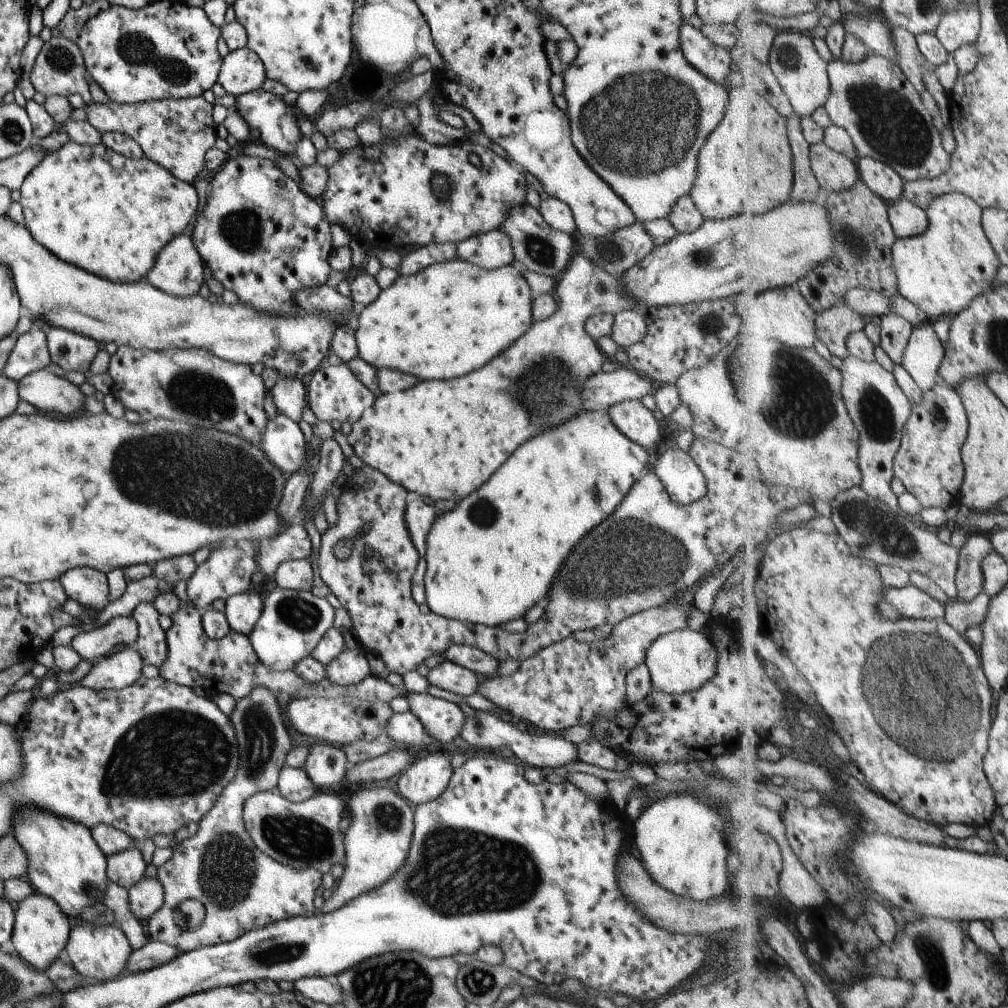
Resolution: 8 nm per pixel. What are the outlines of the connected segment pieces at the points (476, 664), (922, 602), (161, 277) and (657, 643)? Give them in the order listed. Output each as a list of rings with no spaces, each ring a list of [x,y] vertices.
[[[449,645],[440,655],[443,655],[447,661],[462,666],[481,678],[495,677],[498,674],[496,670],[499,661],[471,645]]]
[[[911,584],[900,588],[887,585],[881,600],[893,605],[903,619],[943,619],[945,616],[944,606]]]
[[[183,232],[174,236],[156,254],[153,266],[148,270],[144,280],[161,292],[174,297],[190,297],[204,292],[203,262],[193,246],[189,233]]]
[[[685,626],[658,636],[647,647],[643,664],[648,668],[653,689],[671,694],[697,690],[716,667],[716,650],[705,634]]]

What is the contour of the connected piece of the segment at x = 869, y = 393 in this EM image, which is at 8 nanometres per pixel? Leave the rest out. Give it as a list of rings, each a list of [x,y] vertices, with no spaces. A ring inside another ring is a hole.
[[[849,355],[842,361],[844,384],[843,396],[852,421],[860,432],[860,467],[863,473],[861,488],[873,499],[898,510],[899,498],[891,490],[891,482],[896,477],[894,462],[902,447],[904,430],[914,412],[914,404],[906,391],[898,383],[896,376],[879,361],[864,361]]]

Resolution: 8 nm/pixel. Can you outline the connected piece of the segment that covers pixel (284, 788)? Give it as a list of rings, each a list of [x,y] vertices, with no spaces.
[[[285,764],[279,771],[275,789],[284,799],[292,803],[303,802],[317,792],[303,768],[294,769]]]

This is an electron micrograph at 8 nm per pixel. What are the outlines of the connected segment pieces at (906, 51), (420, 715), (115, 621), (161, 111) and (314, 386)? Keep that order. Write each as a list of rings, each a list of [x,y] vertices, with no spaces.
[[[903,27],[894,28],[894,41],[898,47],[897,63],[907,75],[907,78],[921,93],[925,90],[925,74],[937,72],[937,65],[933,64],[922,52],[917,37]]]
[[[425,691],[407,692],[405,699],[409,705],[409,712],[419,719],[426,733],[439,747],[445,746],[460,734],[466,716],[459,709],[459,705],[433,697]]]
[[[131,615],[114,616],[107,623],[89,632],[79,632],[70,641],[70,647],[81,659],[107,655],[117,644],[132,646],[138,635],[136,622]]]
[[[187,97],[184,99],[161,99],[140,103],[114,103],[109,100],[105,104],[90,101],[85,104],[85,121],[89,122],[97,132],[119,133],[132,138],[143,151],[145,157],[162,166],[176,179],[199,185],[204,175],[204,154],[214,146],[214,140],[220,133],[211,121],[212,104],[203,97]]]
[[[323,363],[314,370],[311,378],[309,377],[306,405],[311,409],[317,421],[330,423],[337,420],[341,424],[351,424],[360,417],[363,410],[373,404],[376,395],[374,391],[364,387],[344,363],[337,364],[337,366]]]

